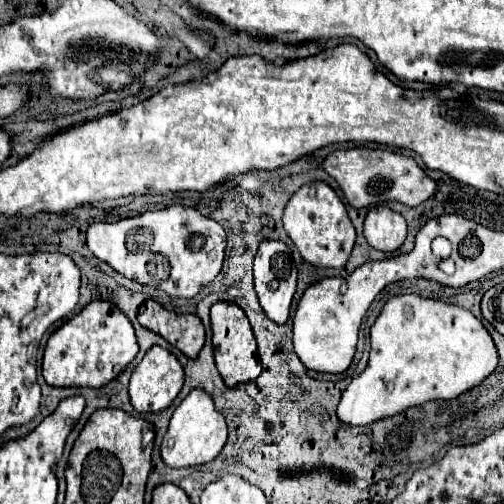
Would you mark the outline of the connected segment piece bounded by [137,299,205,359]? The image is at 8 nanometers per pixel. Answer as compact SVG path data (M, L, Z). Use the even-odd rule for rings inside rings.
M147 299L143 313L139 313L139 323L167 339L187 357L195 359L205 343L205 329L197 315L183 315L161 307L157 301Z

